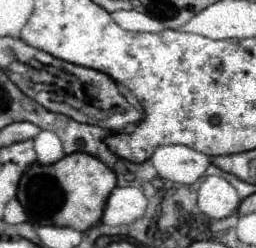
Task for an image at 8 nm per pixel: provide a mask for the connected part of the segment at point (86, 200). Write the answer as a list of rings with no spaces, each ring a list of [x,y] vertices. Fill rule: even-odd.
[[[72,153],[52,165],[30,165],[18,185],[18,201],[34,225],[58,225],[86,231],[102,219],[104,203],[116,187],[114,171],[88,153]]]

